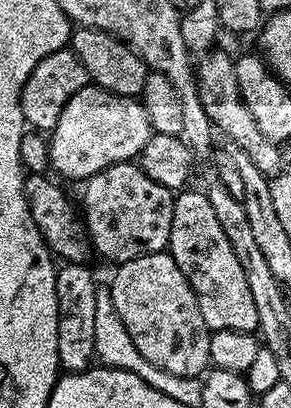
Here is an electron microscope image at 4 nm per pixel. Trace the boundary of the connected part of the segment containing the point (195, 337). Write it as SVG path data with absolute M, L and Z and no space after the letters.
M169 251L149 252L140 258L132 258L117 265L116 271L118 273L108 285L108 291L116 306L116 314L120 314L120 322L124 322L124 330L128 330L128 334L132 334L132 342L136 342L136 350L140 350L140 354L144 354L152 366L168 374L201 377L210 364L211 331L204 326L192 286L188 286L184 274L180 274L180 266L176 266Z

